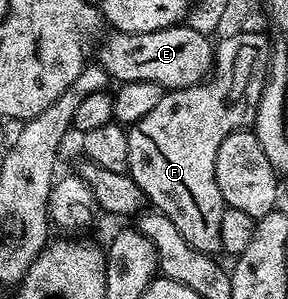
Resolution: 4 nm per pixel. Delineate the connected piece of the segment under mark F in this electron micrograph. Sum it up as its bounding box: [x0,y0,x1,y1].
[127,33,266,255]

